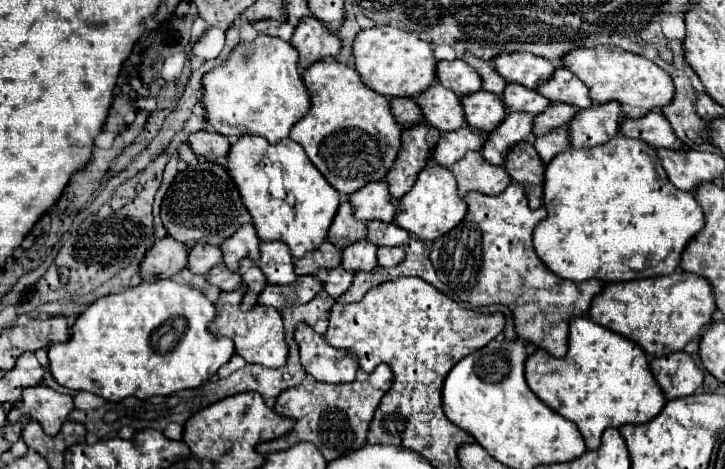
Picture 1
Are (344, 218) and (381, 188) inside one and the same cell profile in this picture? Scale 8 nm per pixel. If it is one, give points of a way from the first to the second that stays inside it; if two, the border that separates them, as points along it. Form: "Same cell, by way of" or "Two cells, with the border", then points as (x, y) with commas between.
Two cells, with the border (345, 199), (353, 206), (355, 217), (357, 219), (360, 219), (362, 222), (366, 223)

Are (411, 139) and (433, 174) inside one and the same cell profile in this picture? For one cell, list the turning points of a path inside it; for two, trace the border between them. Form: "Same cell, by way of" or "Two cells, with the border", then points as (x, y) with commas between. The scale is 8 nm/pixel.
Two cells, with the border (396, 202), (400, 201), (400, 198), (412, 189), (418, 174), (432, 160)

